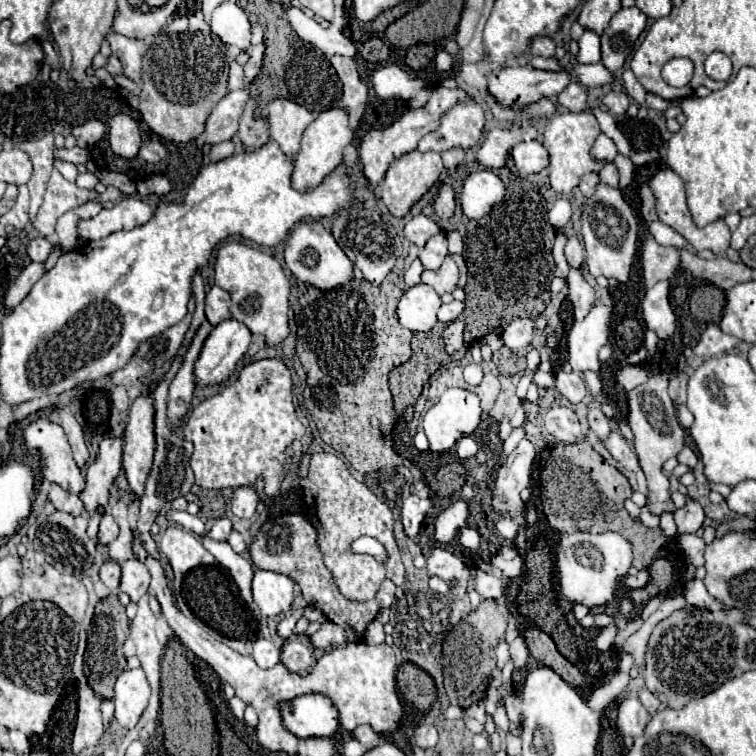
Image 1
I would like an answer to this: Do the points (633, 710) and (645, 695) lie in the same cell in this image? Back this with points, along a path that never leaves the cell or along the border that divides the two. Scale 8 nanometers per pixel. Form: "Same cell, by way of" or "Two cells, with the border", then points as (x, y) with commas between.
Two cells, with the border (639, 698), (640, 702), (642, 702), (642, 704), (646, 707), (646, 710), (648, 710), (648, 712), (651, 715)

